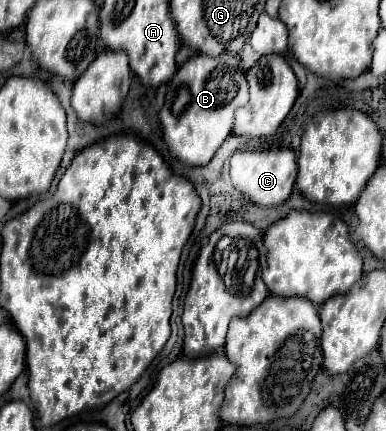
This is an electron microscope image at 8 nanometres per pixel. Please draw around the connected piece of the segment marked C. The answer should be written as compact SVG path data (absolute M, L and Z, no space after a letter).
M262 150L262 152L236 152L230 160L230 178L232 184L244 194L248 196L252 202L260 204L260 206L278 206L282 204L290 192L292 192L292 184L296 180L296 154L292 150Z

